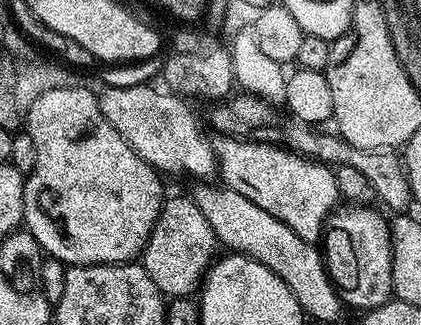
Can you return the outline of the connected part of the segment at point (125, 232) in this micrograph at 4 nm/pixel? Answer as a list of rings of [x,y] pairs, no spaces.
[[[53,85],[51,88],[42,91],[33,100],[33,104],[29,108],[26,132],[34,140],[34,148],[38,152],[38,164],[32,169],[31,174],[24,179],[24,216],[22,222],[26,229],[35,236],[41,251],[68,266],[114,265],[116,263],[131,263],[133,260],[139,259],[143,255],[150,232],[158,220],[160,209],[164,207],[166,191],[164,191],[163,184],[160,183],[161,175],[148,163],[147,157],[141,156],[102,114],[97,95],[92,90],[91,92],[88,91],[84,86]]]

